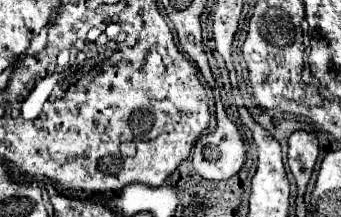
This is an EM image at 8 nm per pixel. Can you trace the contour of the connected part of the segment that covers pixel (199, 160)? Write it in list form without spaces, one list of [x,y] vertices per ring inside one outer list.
[[[220,94],[215,95],[216,131],[204,133],[194,143],[192,165],[194,171],[210,181],[230,179],[240,171],[246,159],[246,151],[238,127],[228,118],[225,107],[220,102]]]

